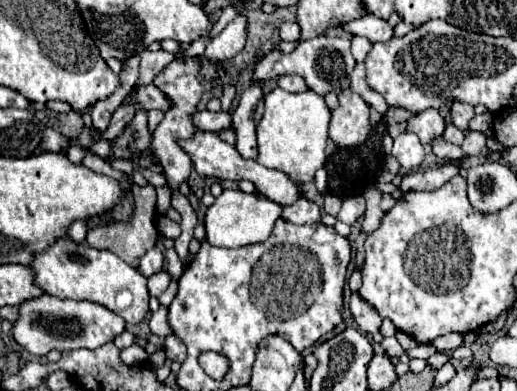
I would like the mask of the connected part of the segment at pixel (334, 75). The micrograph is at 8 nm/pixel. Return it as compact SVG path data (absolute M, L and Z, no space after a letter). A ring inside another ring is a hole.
M320 35L320 37L308 39L308 41L298 41L296 49L292 53L288 53L288 55L282 53L278 47L274 47L256 65L254 81L264 83L268 79L280 77L282 73L284 75L300 75L306 81L306 85L310 89L314 89L316 93L326 95L326 93L332 91L332 93L338 95L340 91L350 89L350 73L352 73L354 65L356 65L356 61L354 61L354 57L350 53L350 39L338 37L338 35Z

